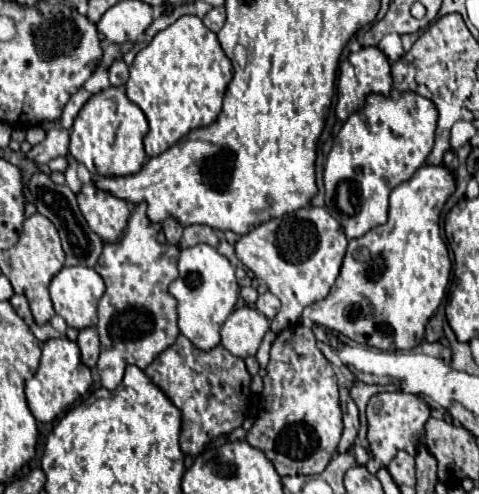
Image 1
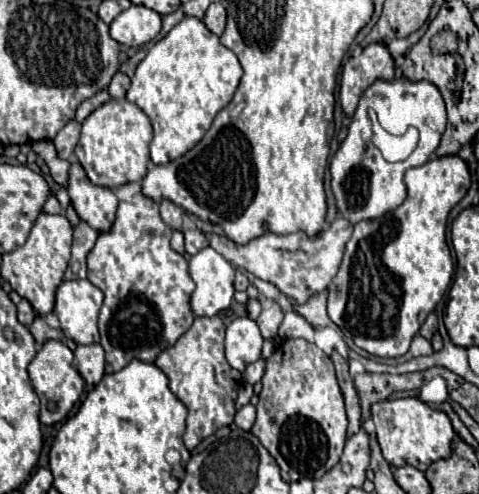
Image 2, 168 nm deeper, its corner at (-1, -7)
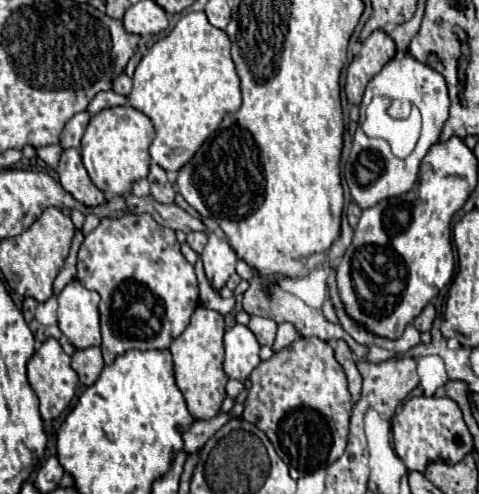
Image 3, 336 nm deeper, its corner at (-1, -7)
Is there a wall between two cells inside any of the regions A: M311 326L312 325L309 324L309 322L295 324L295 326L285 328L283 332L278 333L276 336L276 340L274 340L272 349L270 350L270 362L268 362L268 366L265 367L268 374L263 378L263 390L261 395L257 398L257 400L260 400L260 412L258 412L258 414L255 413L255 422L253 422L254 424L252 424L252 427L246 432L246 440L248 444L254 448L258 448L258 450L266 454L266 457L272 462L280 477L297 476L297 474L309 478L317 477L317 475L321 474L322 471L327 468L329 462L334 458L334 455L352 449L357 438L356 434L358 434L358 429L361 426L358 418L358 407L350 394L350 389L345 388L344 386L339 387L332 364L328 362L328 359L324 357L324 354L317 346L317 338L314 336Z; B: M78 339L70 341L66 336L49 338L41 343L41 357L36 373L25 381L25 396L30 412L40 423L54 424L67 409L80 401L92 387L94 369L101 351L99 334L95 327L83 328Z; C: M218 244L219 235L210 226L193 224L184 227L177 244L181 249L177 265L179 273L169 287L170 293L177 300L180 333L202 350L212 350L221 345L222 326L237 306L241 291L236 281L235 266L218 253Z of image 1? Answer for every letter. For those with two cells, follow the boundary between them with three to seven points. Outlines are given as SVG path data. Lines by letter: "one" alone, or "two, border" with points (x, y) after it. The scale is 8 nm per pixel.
A: two, border (339, 387), (338, 400), (342, 419), (342, 432), (337, 444), (337, 452)
B: two, border (75, 341), (79, 349), (81, 361), (93, 372)
C: two, border (216, 248), (201, 242), (181, 249)

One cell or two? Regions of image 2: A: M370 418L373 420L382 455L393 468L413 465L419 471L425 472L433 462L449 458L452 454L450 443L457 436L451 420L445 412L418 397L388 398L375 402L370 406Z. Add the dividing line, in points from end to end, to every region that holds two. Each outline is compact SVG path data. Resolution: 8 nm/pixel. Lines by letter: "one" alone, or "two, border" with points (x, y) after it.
A: one

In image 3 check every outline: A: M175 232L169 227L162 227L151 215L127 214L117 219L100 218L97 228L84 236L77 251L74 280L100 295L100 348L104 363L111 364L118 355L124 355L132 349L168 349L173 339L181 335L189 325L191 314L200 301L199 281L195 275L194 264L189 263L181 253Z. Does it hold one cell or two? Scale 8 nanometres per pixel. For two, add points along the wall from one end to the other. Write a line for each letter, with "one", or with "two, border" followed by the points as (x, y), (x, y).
A: one

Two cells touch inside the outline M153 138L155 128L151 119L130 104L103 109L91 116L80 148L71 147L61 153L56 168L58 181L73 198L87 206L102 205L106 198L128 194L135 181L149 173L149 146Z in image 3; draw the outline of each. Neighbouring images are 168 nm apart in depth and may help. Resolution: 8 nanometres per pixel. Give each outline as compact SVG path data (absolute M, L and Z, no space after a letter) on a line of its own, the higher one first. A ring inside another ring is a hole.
M130 104L103 109L91 116L81 138L80 153L89 178L105 198L128 194L135 181L147 177L152 162L149 146L153 138L155 128L151 119Z
M71 147L63 150L56 172L63 189L73 195L73 198L77 201L81 201L87 206L97 206L105 203L104 193L93 185L87 170L85 170L80 148Z

